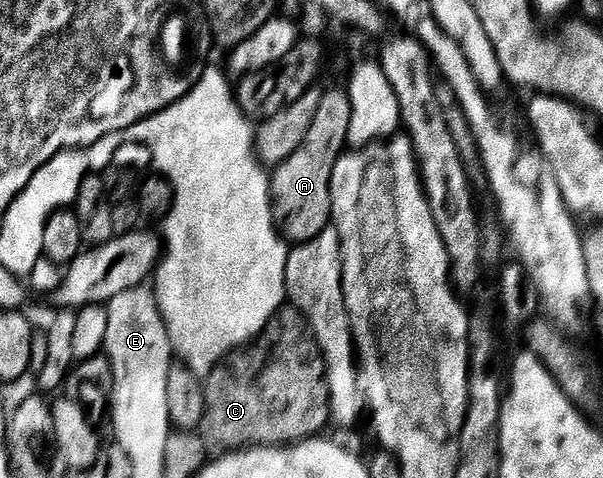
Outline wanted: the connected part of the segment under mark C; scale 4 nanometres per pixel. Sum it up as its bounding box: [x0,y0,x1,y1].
[204,307,331,451]

